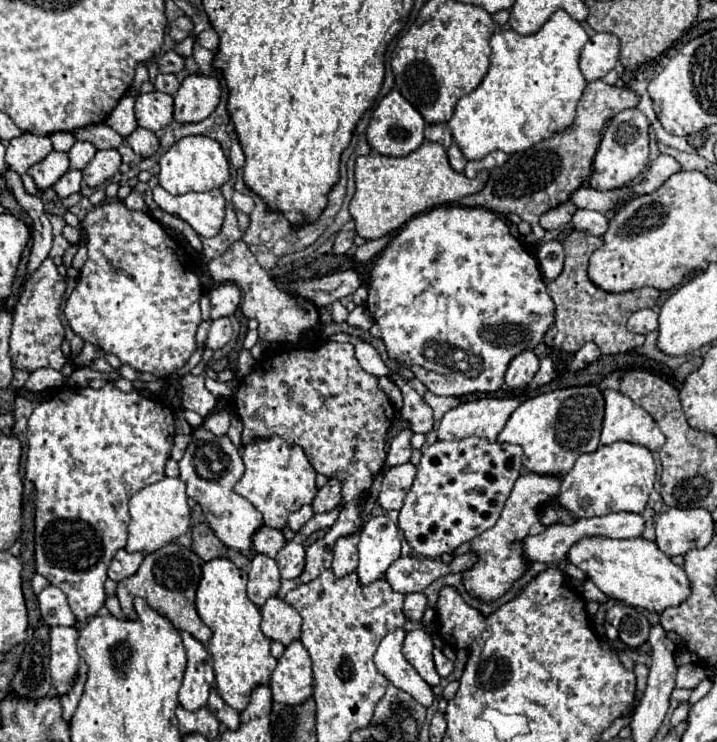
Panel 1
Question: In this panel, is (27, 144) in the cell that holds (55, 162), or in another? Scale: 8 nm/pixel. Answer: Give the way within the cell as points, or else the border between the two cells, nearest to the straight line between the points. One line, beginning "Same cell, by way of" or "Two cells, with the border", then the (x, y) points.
Two cells, with the border (39, 192), (36, 184), (33, 184), (33, 179), (27, 172), (34, 163), (40, 163), (53, 150)

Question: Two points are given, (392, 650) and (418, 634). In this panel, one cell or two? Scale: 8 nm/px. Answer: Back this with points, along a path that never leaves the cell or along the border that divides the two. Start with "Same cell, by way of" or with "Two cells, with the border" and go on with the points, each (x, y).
Two cells, with the border (407, 633), (402, 653), (408, 660), (408, 663), (418, 672), (418, 675), (433, 688)

